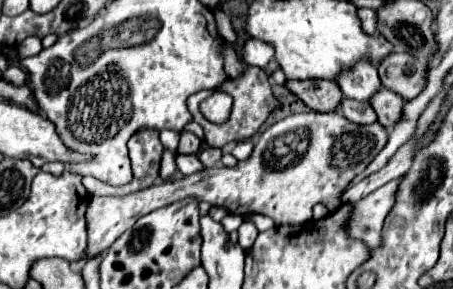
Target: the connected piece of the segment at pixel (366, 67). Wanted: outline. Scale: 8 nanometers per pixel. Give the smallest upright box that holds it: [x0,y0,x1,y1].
[336,63,382,101]

